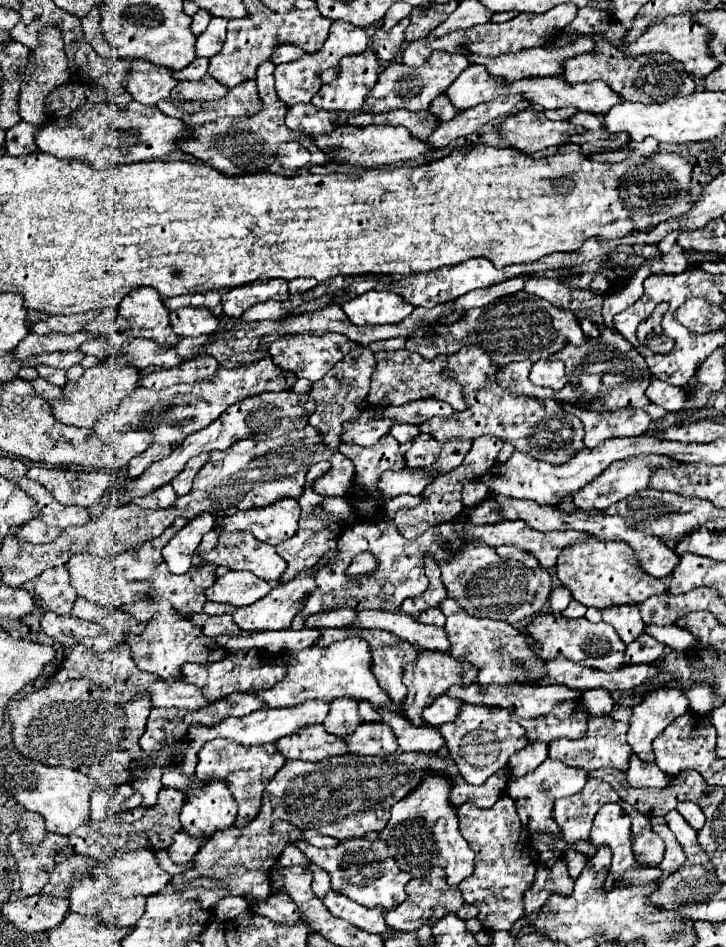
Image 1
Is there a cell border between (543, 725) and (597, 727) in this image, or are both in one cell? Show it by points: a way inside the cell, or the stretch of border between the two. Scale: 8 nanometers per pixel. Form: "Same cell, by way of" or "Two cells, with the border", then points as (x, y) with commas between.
Two cells, with the border (549, 745), (562, 738), (570, 740), (583, 738), (588, 731), (587, 721), (589, 716)

